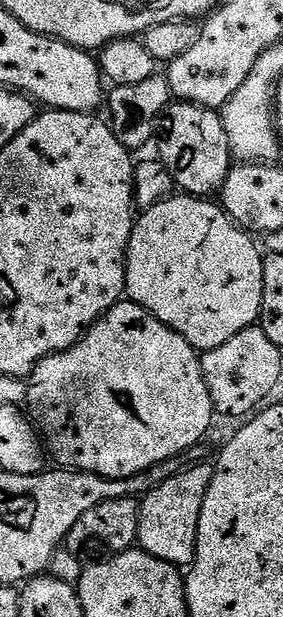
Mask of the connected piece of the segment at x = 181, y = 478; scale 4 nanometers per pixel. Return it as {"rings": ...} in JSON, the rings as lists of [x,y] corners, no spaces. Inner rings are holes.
{"rings":[[[212,464],[193,465],[190,469],[188,466],[145,494],[137,510],[136,540],[144,553],[178,567],[193,564],[199,539],[199,515],[203,511],[203,499],[207,499],[207,487],[212,478]]]}

